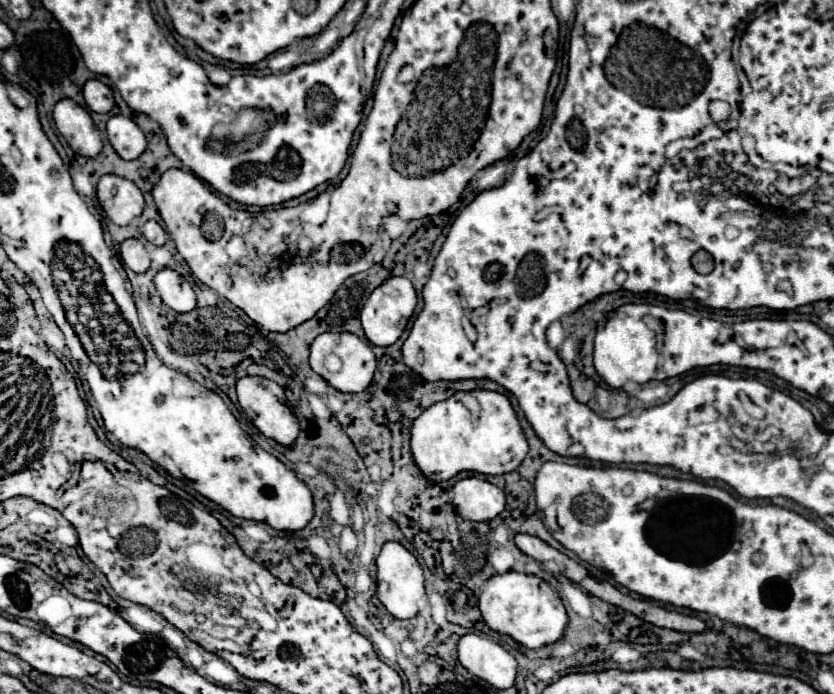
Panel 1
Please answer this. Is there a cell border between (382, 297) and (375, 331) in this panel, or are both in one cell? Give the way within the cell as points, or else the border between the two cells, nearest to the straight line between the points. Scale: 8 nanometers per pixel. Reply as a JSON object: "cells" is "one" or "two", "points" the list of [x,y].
{"cells":"one","points":[[383,312]]}

